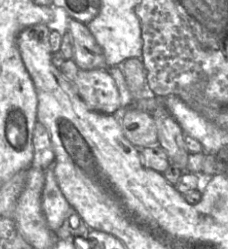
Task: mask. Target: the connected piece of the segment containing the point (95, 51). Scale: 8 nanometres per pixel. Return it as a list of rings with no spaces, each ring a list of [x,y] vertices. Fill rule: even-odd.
[[[69,16],[68,32],[73,41],[73,60],[82,70],[108,69],[103,50],[86,24]]]

